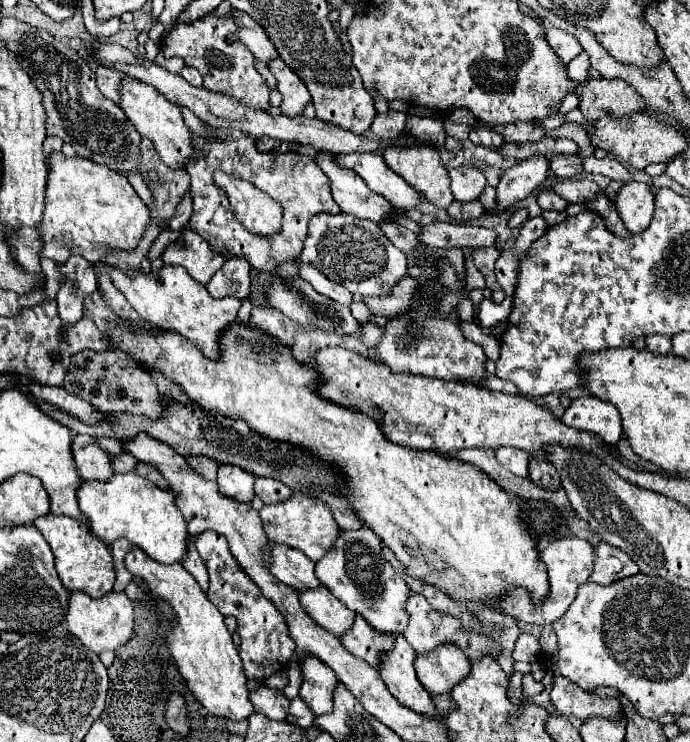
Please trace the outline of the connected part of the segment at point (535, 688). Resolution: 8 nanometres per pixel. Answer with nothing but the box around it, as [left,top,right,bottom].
[524,675,544,699]

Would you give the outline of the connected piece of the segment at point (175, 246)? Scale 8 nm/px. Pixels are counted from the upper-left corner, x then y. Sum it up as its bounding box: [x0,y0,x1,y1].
[162,229,224,285]

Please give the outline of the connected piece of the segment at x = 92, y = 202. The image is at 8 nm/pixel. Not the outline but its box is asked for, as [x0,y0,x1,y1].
[40,153,150,263]

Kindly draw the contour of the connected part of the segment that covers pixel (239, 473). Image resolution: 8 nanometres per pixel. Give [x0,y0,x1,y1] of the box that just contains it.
[216,463,254,503]

